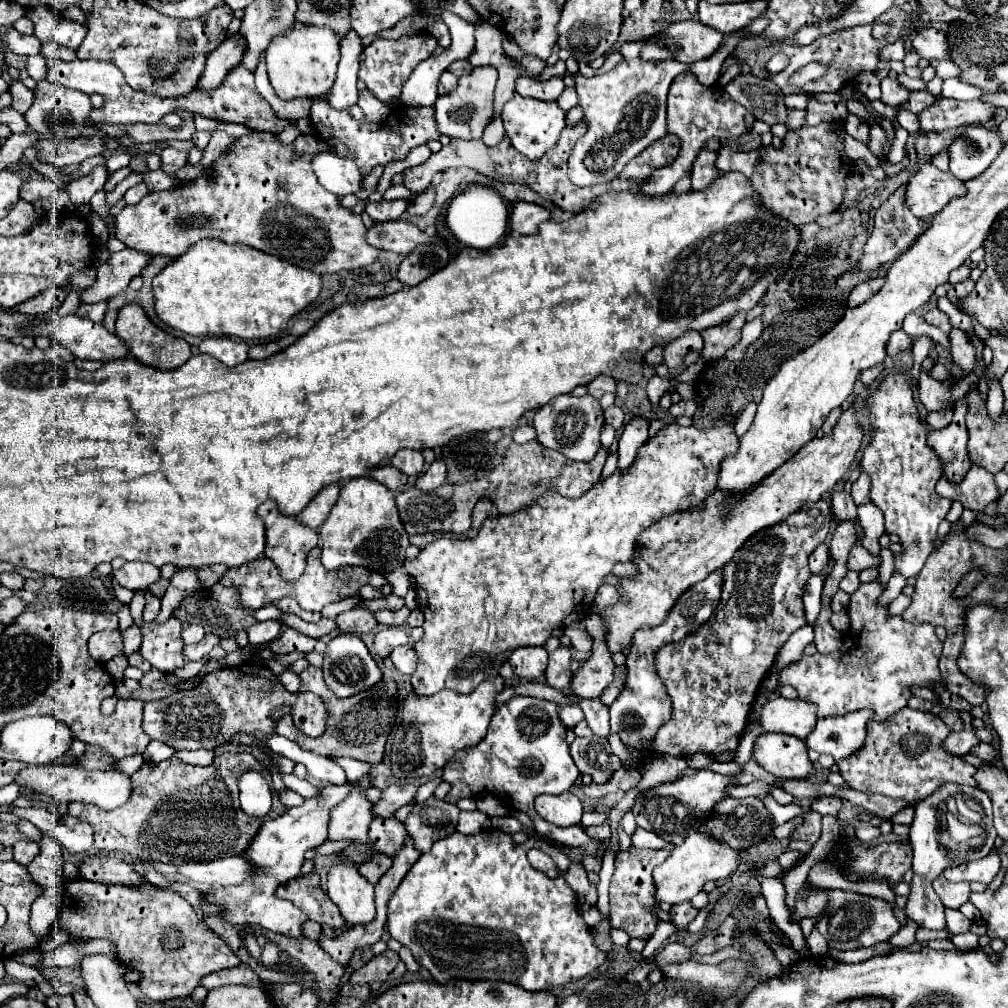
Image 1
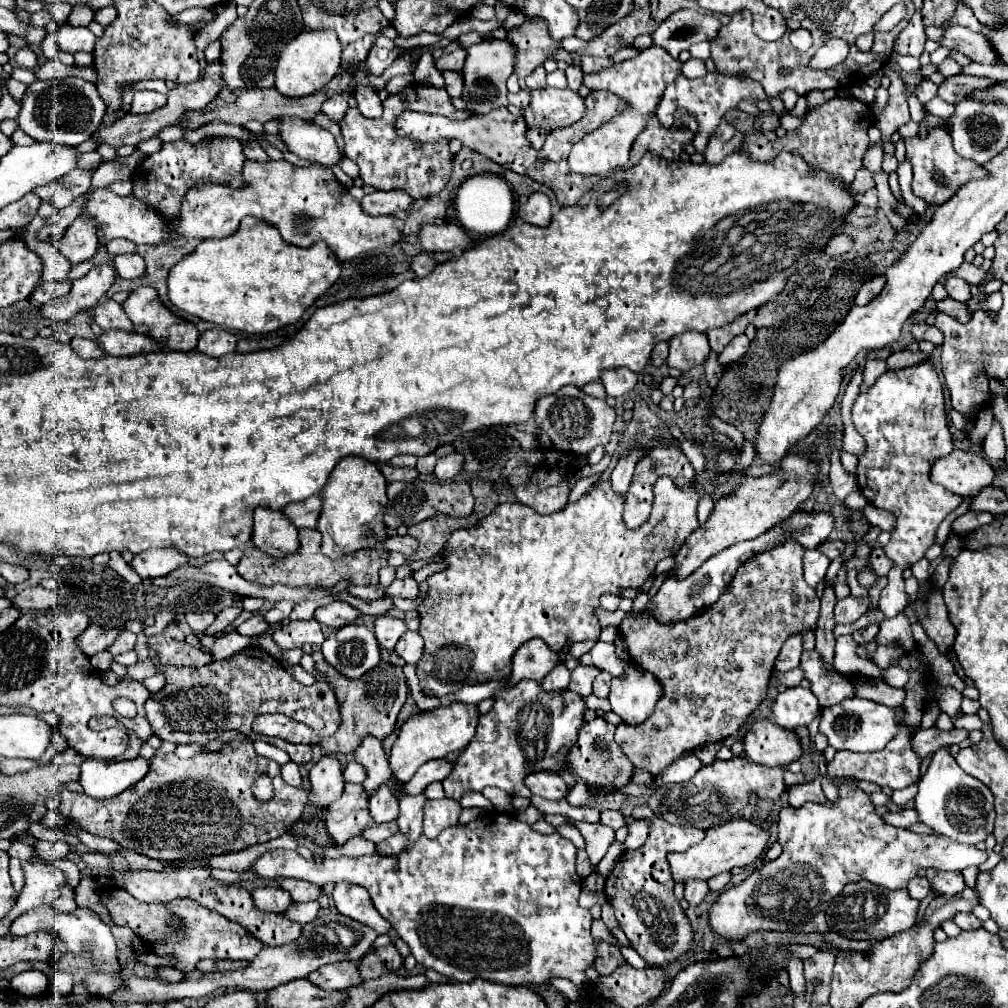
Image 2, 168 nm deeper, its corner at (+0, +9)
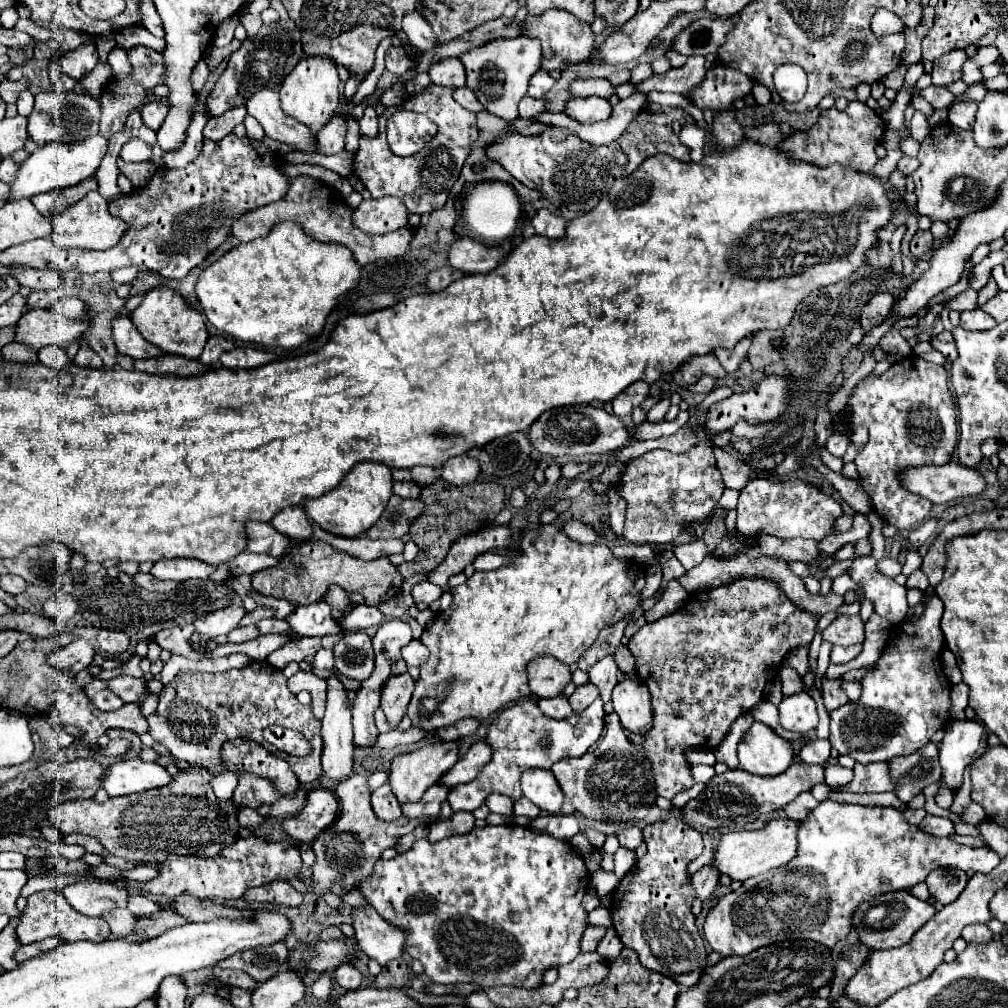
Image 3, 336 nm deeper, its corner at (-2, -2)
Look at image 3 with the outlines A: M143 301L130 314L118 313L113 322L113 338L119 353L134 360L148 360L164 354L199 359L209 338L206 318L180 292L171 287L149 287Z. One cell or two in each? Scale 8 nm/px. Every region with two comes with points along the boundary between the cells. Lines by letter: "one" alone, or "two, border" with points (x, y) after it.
A: two, border (128, 314), (129, 319), (140, 335), (165, 353)

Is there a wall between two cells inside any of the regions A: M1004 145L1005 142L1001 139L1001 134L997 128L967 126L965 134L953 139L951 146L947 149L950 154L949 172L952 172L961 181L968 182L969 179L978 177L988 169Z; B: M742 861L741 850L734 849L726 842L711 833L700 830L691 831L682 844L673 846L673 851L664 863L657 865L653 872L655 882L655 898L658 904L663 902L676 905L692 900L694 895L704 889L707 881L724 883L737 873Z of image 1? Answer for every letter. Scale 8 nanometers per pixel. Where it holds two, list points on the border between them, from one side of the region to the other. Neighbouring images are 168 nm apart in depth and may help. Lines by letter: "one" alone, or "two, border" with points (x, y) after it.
A: one
B: one

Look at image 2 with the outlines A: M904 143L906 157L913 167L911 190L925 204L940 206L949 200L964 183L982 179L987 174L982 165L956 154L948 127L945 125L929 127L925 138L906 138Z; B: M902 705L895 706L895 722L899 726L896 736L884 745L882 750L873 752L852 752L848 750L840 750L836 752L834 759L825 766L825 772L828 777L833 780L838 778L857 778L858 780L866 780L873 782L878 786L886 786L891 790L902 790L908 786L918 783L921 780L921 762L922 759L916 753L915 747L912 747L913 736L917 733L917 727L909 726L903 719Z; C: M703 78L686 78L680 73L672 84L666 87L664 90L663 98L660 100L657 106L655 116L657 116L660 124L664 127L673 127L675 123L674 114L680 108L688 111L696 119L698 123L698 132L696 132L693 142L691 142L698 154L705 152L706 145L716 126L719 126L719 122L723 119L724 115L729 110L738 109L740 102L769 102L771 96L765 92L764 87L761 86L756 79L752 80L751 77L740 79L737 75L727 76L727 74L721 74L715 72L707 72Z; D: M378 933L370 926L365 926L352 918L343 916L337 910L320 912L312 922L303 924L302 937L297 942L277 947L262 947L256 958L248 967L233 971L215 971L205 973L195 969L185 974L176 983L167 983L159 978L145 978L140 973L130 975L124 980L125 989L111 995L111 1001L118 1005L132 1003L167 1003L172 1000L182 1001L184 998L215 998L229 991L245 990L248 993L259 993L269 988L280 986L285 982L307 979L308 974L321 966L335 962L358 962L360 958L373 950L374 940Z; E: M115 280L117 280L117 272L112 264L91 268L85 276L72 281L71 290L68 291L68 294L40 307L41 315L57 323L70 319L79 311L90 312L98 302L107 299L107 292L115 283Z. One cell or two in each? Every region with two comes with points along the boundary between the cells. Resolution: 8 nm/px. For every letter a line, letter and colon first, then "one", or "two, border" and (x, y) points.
A: one
B: one
C: one
D: one
E: one

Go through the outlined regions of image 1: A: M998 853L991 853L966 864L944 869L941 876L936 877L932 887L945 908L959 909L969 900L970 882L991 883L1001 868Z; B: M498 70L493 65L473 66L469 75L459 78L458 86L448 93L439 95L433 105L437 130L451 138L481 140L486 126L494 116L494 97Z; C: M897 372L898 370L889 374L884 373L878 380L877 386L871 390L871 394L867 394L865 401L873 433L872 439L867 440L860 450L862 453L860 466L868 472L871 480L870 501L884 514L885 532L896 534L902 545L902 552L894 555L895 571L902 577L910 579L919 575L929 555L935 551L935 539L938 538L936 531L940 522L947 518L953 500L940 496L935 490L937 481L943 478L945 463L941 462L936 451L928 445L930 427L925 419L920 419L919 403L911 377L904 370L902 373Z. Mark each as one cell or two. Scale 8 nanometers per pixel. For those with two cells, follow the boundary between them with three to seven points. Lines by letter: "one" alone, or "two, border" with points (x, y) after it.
A: two, border (941, 876), (943, 875), (950, 881), (965, 881), (968, 884)
B: one
C: one

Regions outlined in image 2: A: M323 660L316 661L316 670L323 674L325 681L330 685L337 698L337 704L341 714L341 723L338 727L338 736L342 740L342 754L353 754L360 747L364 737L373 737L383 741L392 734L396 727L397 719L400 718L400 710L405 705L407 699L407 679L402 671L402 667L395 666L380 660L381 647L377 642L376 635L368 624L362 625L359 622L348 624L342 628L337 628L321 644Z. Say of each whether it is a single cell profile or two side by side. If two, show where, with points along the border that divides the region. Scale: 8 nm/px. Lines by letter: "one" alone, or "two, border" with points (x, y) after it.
A: two, border (323, 660), (335, 671), (350, 679), (360, 677), (380, 661)

